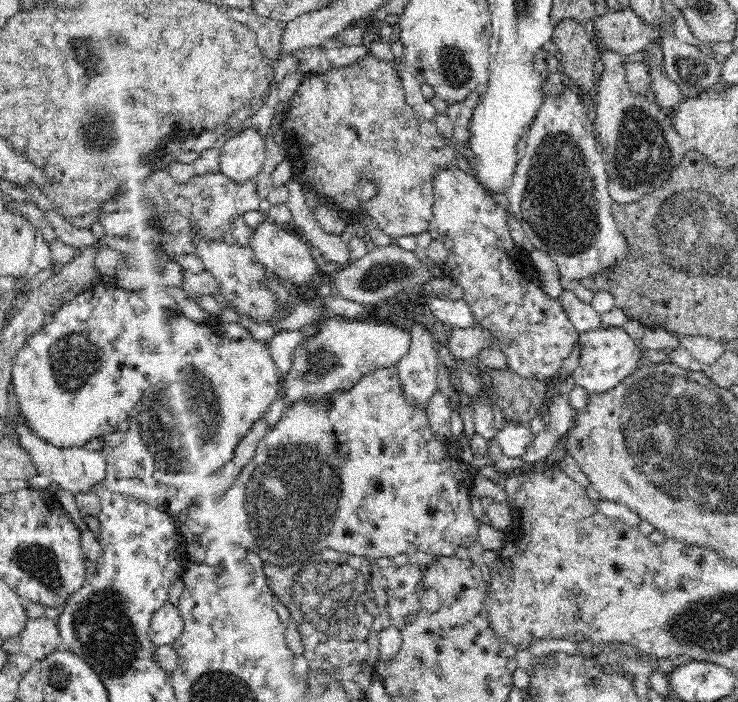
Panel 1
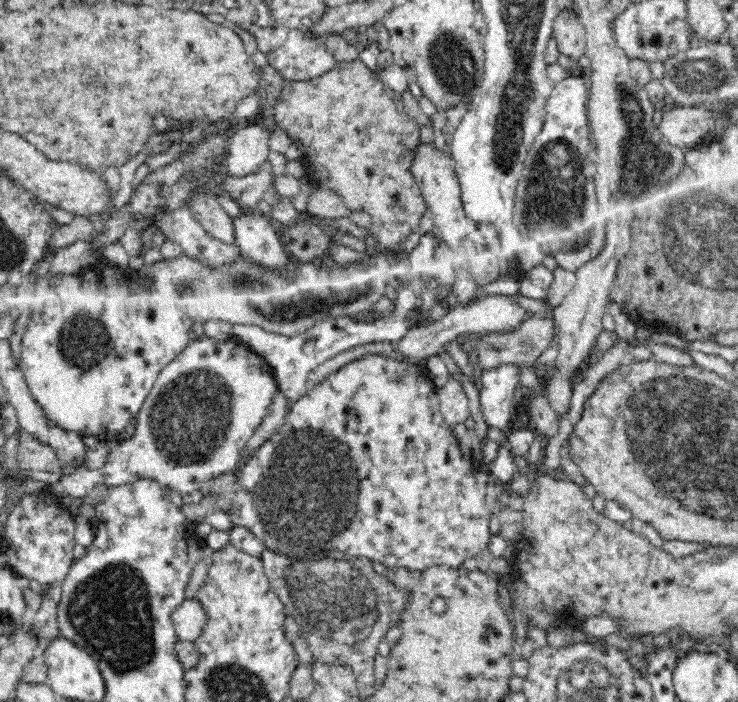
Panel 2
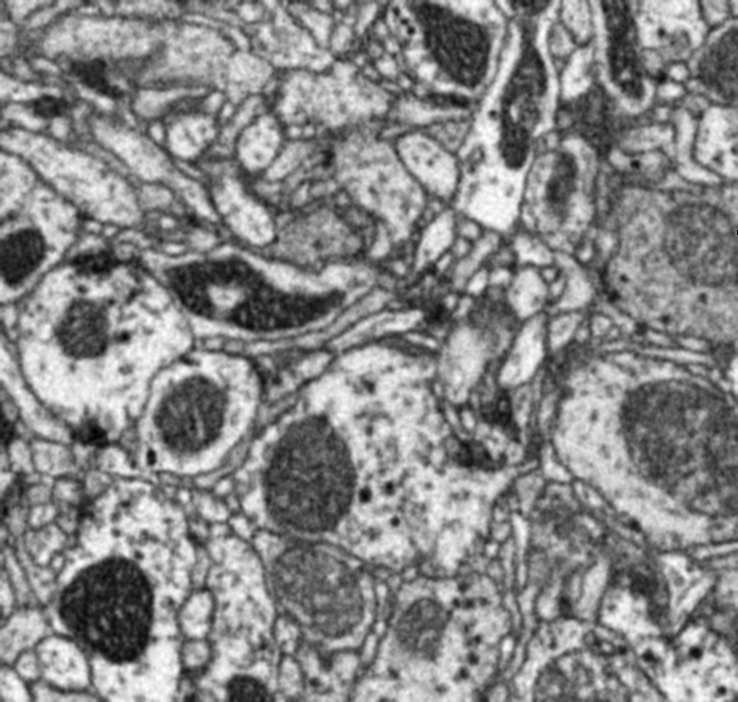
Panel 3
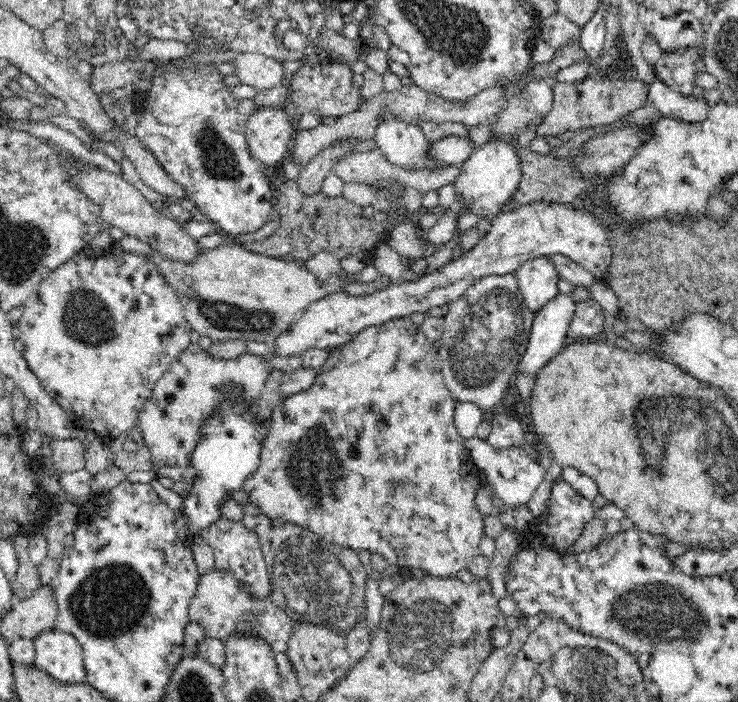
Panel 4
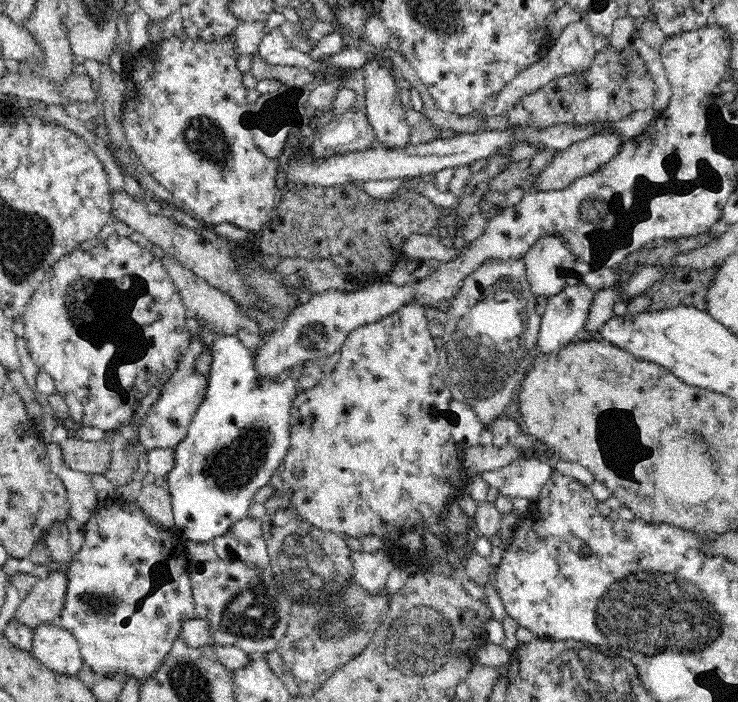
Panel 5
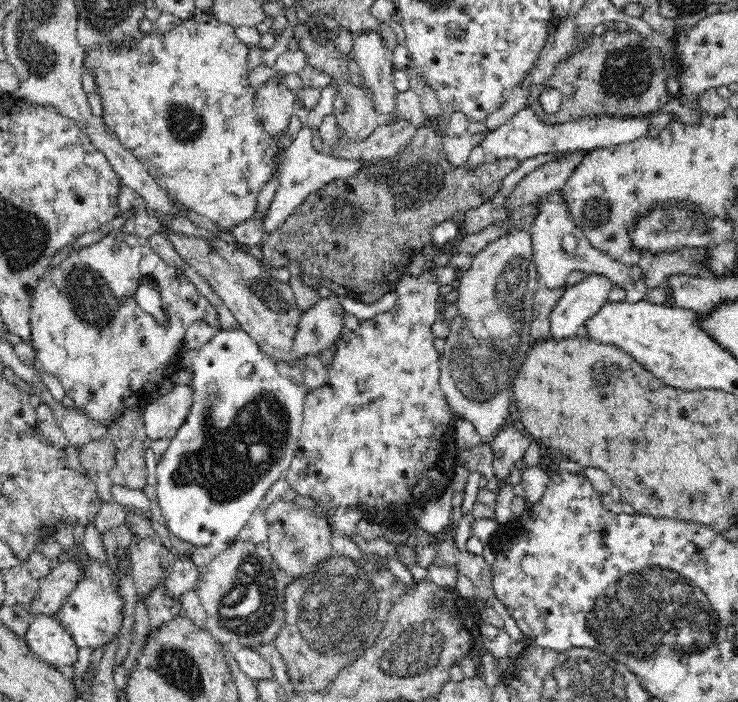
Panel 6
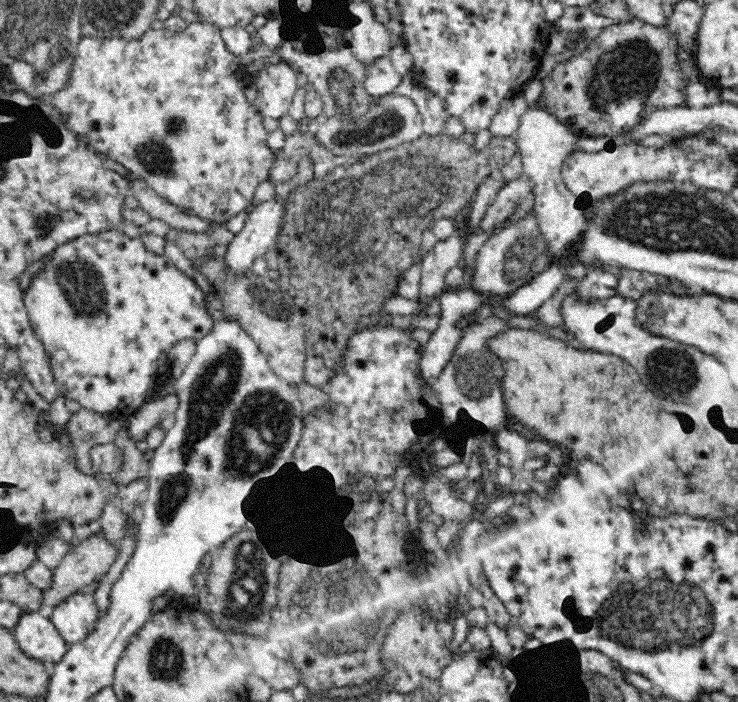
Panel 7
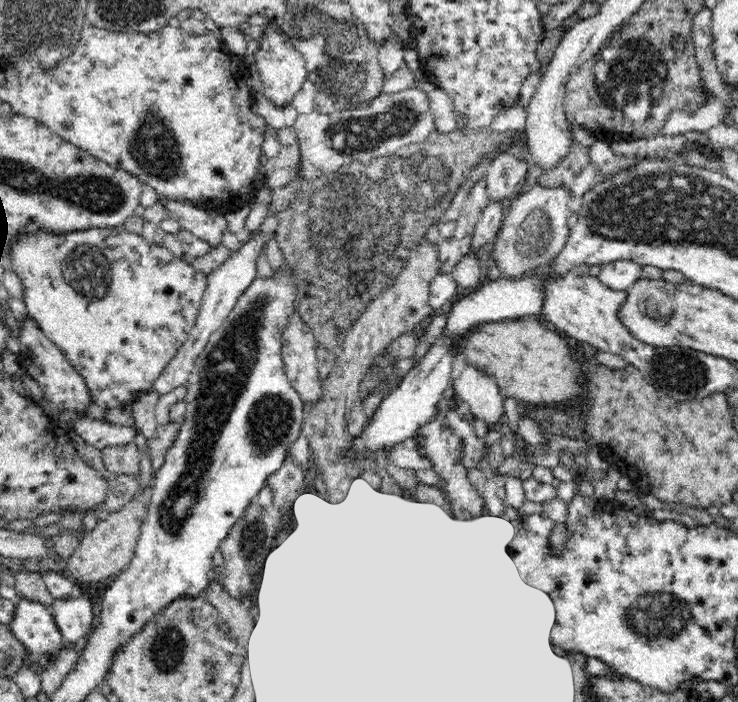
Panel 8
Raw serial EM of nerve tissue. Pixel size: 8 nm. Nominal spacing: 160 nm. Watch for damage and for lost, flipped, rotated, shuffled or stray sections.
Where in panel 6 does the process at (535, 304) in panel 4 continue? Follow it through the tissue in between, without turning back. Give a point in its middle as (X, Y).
(559, 246)

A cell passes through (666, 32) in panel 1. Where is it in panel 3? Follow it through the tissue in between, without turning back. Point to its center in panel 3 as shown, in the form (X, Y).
(731, 70)

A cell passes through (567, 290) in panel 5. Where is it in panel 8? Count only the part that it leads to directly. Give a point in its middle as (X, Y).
(618, 275)

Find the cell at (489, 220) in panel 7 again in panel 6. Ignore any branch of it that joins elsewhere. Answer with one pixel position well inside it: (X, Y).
(538, 184)

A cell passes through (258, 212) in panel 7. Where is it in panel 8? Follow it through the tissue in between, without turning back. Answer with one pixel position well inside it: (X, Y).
(226, 285)

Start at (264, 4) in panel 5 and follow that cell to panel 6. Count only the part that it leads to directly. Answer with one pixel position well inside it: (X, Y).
(238, 0)

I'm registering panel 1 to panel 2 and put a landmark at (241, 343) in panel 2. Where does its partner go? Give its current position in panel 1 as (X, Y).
(233, 338)

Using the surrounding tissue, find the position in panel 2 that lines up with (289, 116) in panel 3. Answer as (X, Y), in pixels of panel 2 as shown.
(283, 117)

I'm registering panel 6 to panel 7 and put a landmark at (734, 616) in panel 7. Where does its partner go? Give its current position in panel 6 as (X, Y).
(730, 619)

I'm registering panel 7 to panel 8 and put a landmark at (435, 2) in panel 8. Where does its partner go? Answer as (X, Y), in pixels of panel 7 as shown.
(431, 5)

